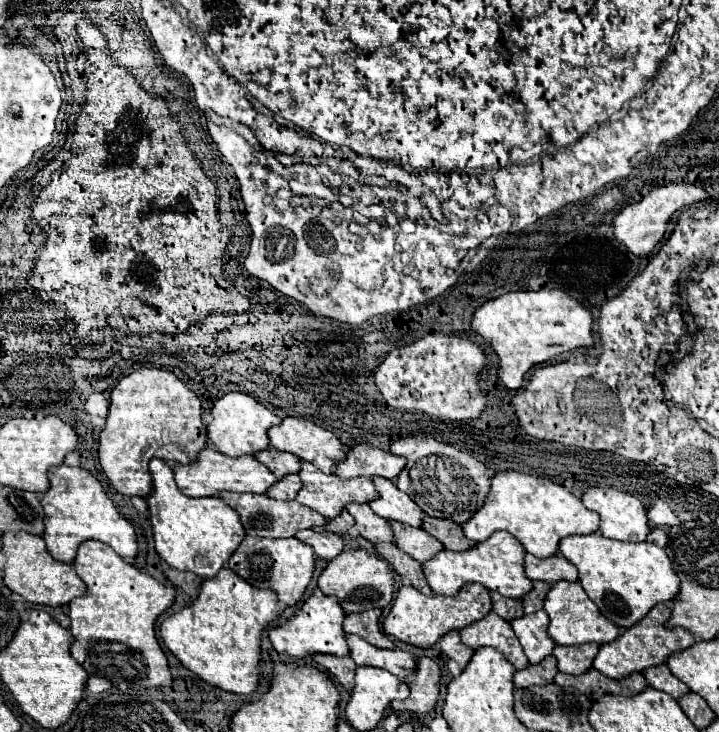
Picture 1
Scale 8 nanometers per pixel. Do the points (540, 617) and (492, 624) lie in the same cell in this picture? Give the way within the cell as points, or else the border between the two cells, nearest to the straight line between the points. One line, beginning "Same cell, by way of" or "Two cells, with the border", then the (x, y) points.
Two cells, with the border (510, 622), (512, 630), (516, 633), (530, 664)

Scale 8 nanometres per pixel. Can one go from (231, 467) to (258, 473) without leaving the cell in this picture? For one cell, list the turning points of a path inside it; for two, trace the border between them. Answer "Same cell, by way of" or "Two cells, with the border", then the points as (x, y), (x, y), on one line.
Same cell, by way of (246, 467)

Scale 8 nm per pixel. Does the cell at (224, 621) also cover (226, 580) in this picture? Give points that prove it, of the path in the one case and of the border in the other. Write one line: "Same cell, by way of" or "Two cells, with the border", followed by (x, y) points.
Same cell, by way of (223, 611), (226, 604)

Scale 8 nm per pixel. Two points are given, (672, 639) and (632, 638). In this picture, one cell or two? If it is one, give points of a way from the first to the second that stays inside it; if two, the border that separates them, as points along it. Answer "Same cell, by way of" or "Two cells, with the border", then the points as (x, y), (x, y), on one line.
Same cell, by way of (651, 630), (631, 632), (631, 638)

